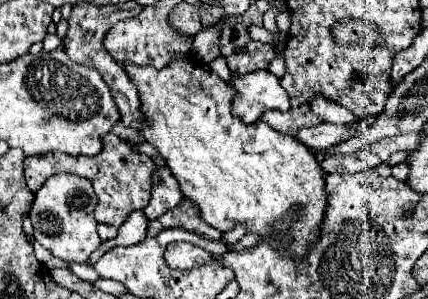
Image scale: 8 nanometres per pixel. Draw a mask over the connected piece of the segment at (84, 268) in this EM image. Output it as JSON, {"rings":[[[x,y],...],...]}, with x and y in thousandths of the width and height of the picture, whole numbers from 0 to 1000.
{"rings":[[[157,876],[157,896],[180,923],[180,930],[189,930],[189,936],[199,936],[199,943],[222,943],[227,930],[231,930],[231,916],[217,903],[217,890],[208,890],[208,883],[166,883],[166,876]]]}

